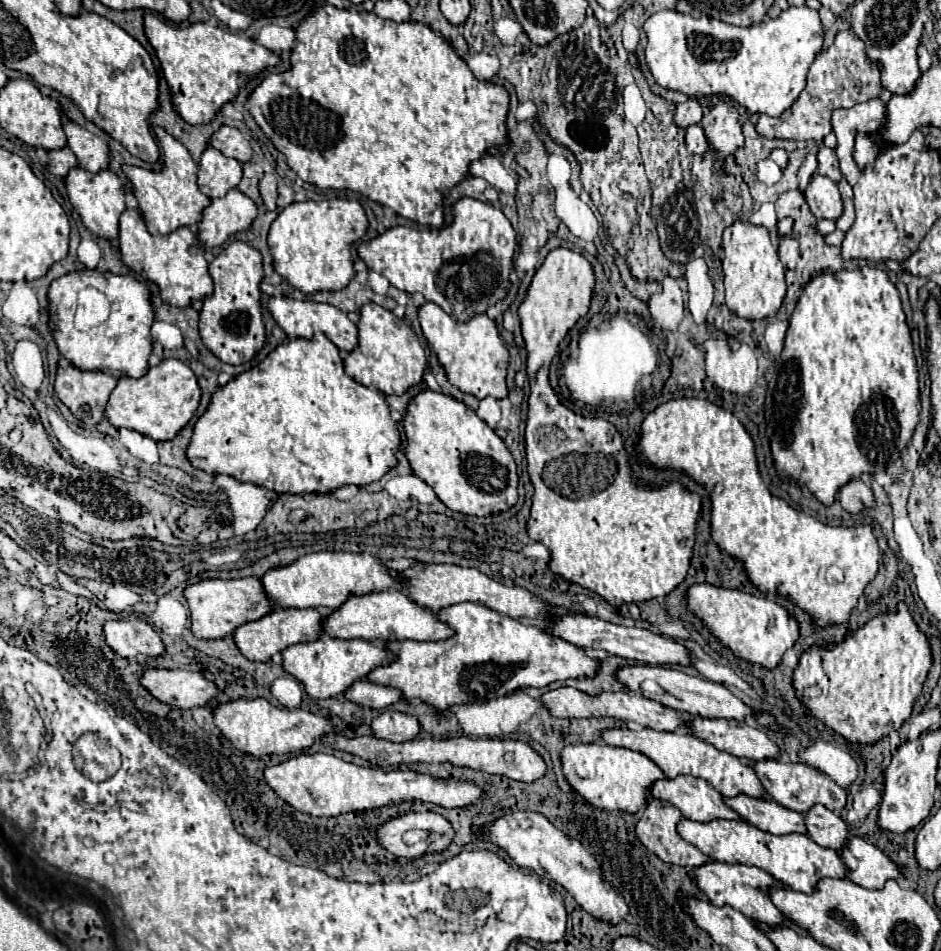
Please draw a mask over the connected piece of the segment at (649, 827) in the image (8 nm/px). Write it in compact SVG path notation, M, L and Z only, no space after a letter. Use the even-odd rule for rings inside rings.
M651 800L649 806L641 812L641 820L637 822L637 836L641 840L641 844L655 852L663 862L669 862L669 864L675 864L675 866L685 866L685 868L697 868L697 866L703 866L705 862L711 862L705 854L701 854L701 850L697 850L693 844L685 842L679 834L677 834L677 822L681 822L683 814L669 802L665 800Z

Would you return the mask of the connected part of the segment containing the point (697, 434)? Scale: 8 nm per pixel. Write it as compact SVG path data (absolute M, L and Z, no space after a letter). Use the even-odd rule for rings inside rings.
M703 398L669 400L645 416L643 436L637 444L637 452L645 464L653 464L657 468L685 470L693 480L701 482L709 490L713 490L715 484L723 486L723 492L713 496L713 540L719 544L721 550L745 562L749 580L759 590L789 596L797 602L799 608L807 610L819 626L849 620L849 614L857 606L859 596L863 594L865 586L875 578L879 568L879 544L873 534L873 528L869 524L853 528L833 528L815 520L809 514L791 508L783 498L773 496L759 474L753 436L733 412Z

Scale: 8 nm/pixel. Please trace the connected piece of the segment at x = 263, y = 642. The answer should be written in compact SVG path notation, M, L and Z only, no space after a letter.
M275 608L271 614L263 616L261 620L247 622L247 624L239 626L235 630L235 642L237 642L237 646L239 646L239 650L241 650L241 654L245 658L255 660L255 662L267 662L273 654L283 652L287 646L319 640L321 634L323 634L325 618L327 616L321 614L315 608L305 608L305 610L297 610L297 608Z

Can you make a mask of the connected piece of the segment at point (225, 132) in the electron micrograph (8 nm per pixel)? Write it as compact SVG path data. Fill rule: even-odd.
M221 126L213 134L211 144L213 144L213 148L221 150L225 156L231 156L231 158L235 158L243 164L251 162L253 156L255 156L249 140L237 128L231 128L231 126Z

